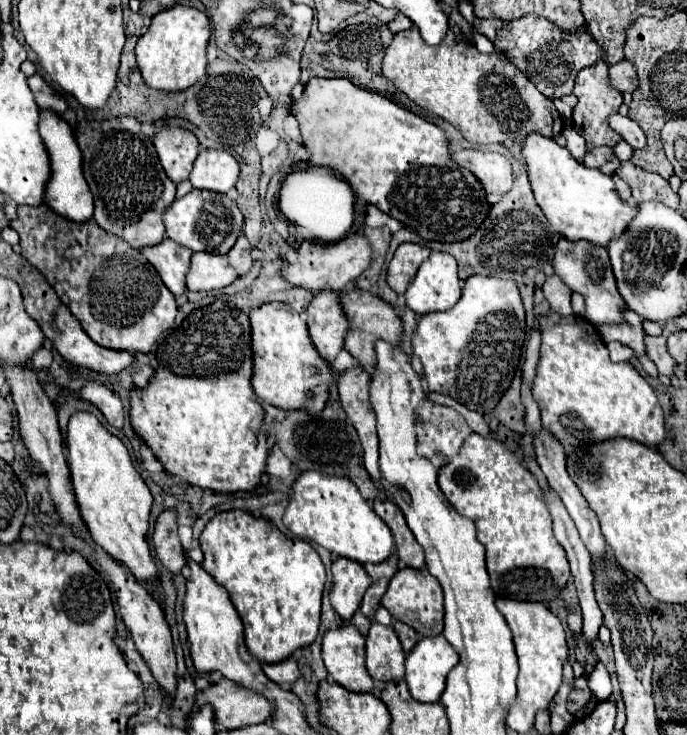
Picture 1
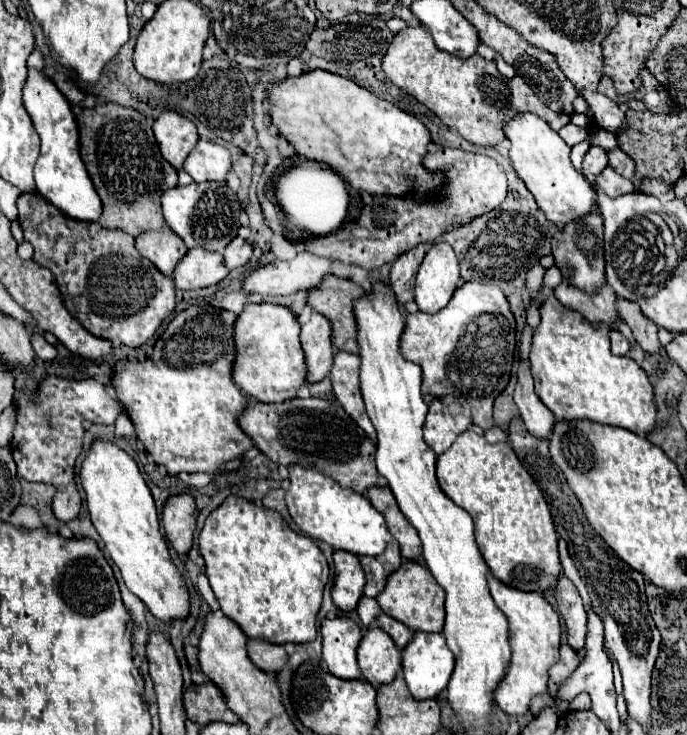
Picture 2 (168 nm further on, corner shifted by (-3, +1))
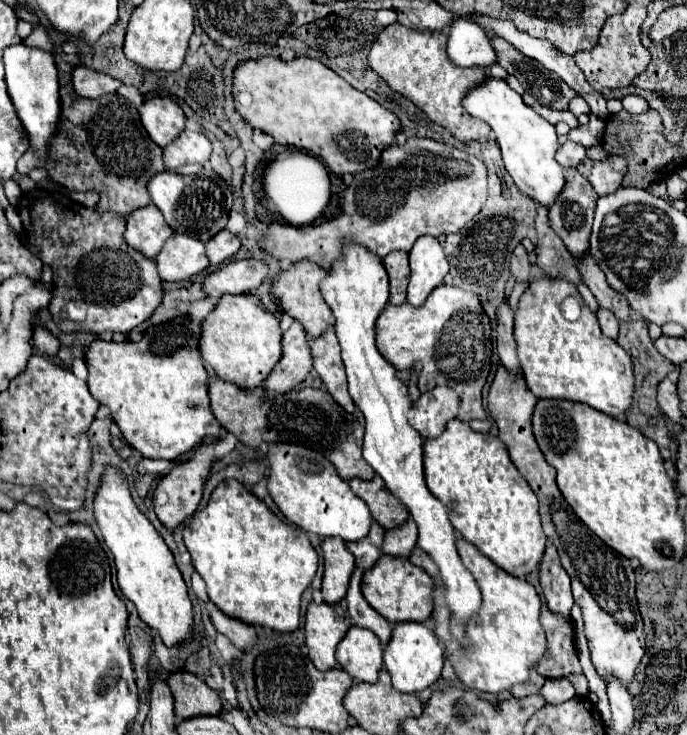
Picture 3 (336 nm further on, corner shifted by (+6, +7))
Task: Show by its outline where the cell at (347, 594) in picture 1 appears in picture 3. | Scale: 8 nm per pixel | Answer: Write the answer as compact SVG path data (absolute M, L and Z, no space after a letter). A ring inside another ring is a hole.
M325 538L321 544L323 550L323 600L327 604L337 604L349 586L351 572L355 568L353 554L345 548L341 538Z

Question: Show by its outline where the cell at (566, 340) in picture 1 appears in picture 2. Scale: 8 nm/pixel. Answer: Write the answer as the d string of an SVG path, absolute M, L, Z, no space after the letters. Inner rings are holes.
M550 296L540 306L540 316L542 322L534 332L530 364L536 382L536 394L552 410L556 420L590 420L626 428L638 436L650 434L650 428L654 428L656 422L656 406L650 380L632 358L620 358L610 352L610 330L604 326L592 326L582 314L562 306L554 296Z

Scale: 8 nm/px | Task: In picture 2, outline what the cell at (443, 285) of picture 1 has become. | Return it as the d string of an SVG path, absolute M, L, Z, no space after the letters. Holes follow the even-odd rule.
M432 244L416 276L416 304L422 312L440 312L458 288L460 268L448 244Z

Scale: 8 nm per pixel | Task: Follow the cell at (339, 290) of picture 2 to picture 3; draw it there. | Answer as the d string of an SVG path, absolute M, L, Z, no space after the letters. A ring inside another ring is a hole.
M301 260L301 262L295 262L289 270L281 270L275 276L273 288L271 288L271 296L281 306L281 310L285 314L289 314L291 318L299 320L311 338L321 336L321 332L325 332L331 324L335 324L331 308L325 304L325 300L321 298L321 290L319 290L319 282L325 278L325 274L327 272L323 268L319 268L317 264L313 264L309 260Z

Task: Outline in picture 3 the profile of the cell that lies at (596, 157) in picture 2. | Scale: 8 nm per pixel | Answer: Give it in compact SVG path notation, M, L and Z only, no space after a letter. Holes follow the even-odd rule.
M567 140L565 144L561 144L559 150L557 150L557 156L555 156L555 160L557 160L563 168L579 166L583 158L585 158L585 148L583 148L581 144L571 142L571 140Z

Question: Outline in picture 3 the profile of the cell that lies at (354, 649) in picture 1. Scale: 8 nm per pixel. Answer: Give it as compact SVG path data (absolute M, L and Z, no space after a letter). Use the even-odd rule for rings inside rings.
M311 602L305 614L305 646L319 670L337 666L335 648L347 632L345 618L327 604Z

